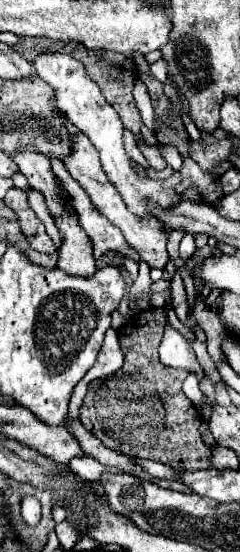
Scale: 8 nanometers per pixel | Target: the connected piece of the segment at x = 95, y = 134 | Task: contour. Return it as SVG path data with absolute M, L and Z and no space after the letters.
M39 54L33 66L35 66L37 74L49 86L55 88L57 106L63 110L67 120L71 124L75 124L91 140L91 144L99 152L103 172L109 176L109 180L113 182L115 190L125 200L127 208L139 220L157 218L159 210L171 210L181 202L181 194L177 192L177 186L183 182L183 178L181 178L179 172L173 172L165 180L151 180L151 178L143 178L143 176L137 174L135 166L131 164L131 156L125 152L125 144L123 144L123 130L125 128L123 128L117 112L101 96L99 86L87 76L85 66L79 60L75 60L69 54Z

